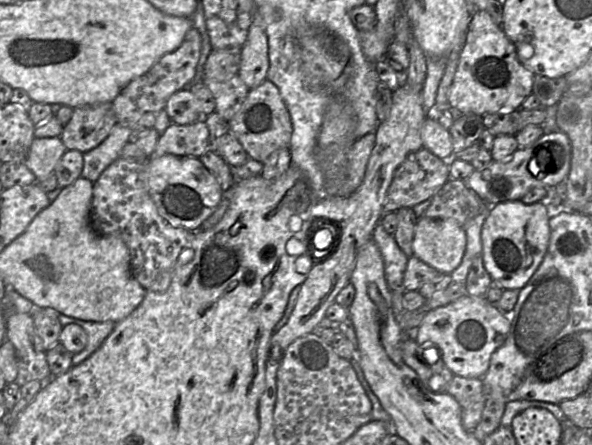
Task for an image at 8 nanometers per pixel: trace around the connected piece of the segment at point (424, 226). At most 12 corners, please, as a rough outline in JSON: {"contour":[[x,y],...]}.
{"contour":[[418,219],[413,256],[451,274],[466,250],[453,219]]}

